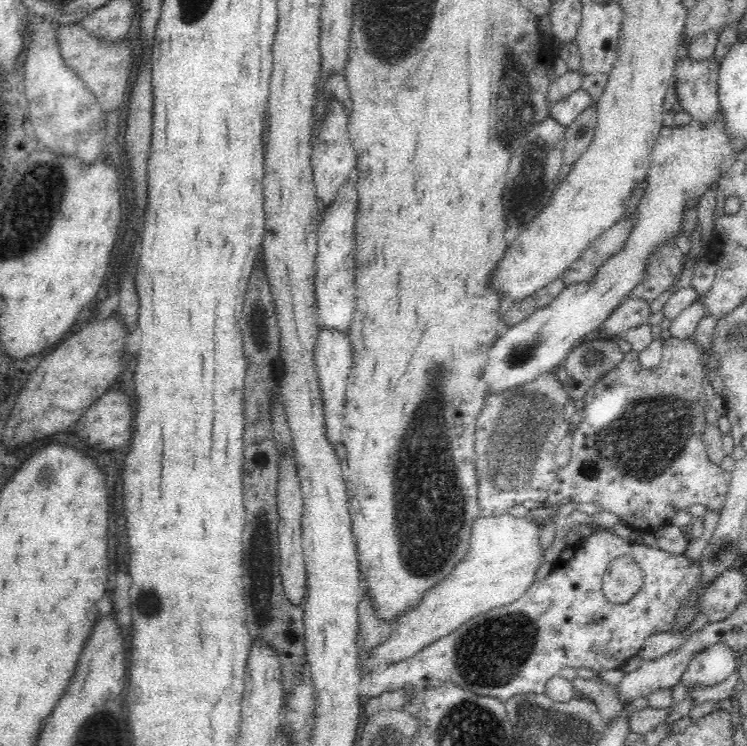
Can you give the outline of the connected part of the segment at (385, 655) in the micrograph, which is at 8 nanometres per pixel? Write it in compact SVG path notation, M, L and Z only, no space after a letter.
M510 513L479 516L472 526L472 542L466 556L456 564L454 572L430 588L416 608L406 610L392 623L392 636L372 648L370 656L359 662L359 668L370 672L410 658L435 640L455 632L471 618L518 600L532 586L536 570L543 562L540 527L536 520Z

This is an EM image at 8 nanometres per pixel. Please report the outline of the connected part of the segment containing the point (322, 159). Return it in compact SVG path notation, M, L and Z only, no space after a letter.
M336 98L328 102L328 110L324 120L320 120L320 130L316 138L311 141L311 165L313 168L313 183L315 184L315 193L319 198L321 206L327 207L336 200L340 188L348 182L351 172L356 168L357 158L353 150L348 134L348 116L345 113L344 106Z

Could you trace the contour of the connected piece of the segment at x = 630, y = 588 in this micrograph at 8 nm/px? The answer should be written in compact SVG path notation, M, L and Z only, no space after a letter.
M628 554L611 560L602 577L601 587L605 599L609 603L625 604L640 590L644 571Z

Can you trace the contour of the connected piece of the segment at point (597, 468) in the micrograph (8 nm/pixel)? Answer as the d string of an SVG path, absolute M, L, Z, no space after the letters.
M672 336L664 344L662 362L656 371L641 366L638 352L631 350L631 352L625 354L622 362L618 363L607 375L602 376L597 384L594 384L590 391L586 392L583 398L585 404L582 411L582 420L572 435L571 458L568 464L557 472L557 482L553 483L549 488L548 497L544 500L544 505L555 508L566 497L570 497L570 501L574 501L577 504L580 502L593 502L596 505L598 504L603 511L614 512L620 521L626 522L636 532L645 533L654 532L658 528L662 528L662 526L667 526L678 510L685 510L692 504L703 504L708 511L721 509L729 492L731 473L724 471L718 463L710 460L706 444L703 441L703 434L706 430L705 408L701 406L698 396L703 393L701 385L705 373L703 369L704 359L703 351L691 339L678 339Z

